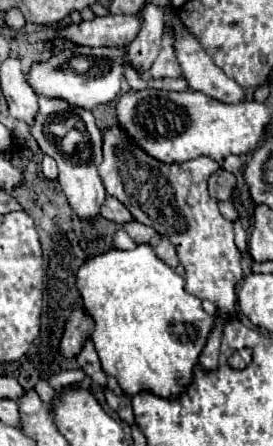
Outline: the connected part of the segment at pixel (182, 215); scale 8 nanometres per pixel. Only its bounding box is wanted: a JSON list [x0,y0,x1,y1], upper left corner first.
[99,127,243,315]

